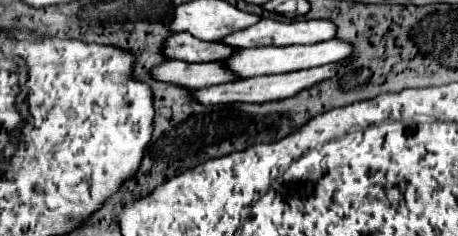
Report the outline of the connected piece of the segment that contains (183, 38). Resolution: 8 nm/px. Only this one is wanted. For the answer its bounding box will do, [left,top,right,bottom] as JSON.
[165,33,237,63]

